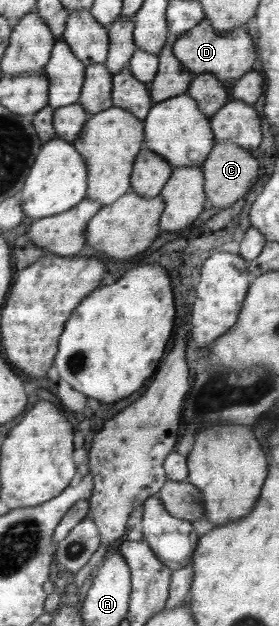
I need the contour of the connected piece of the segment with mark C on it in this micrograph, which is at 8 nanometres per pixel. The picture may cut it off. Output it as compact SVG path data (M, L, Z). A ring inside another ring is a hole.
M230 141L216 143L201 168L204 171L204 191L207 193L208 206L206 209L209 207L225 209L233 205L255 185L257 175L259 175L259 165L247 153L247 149Z

